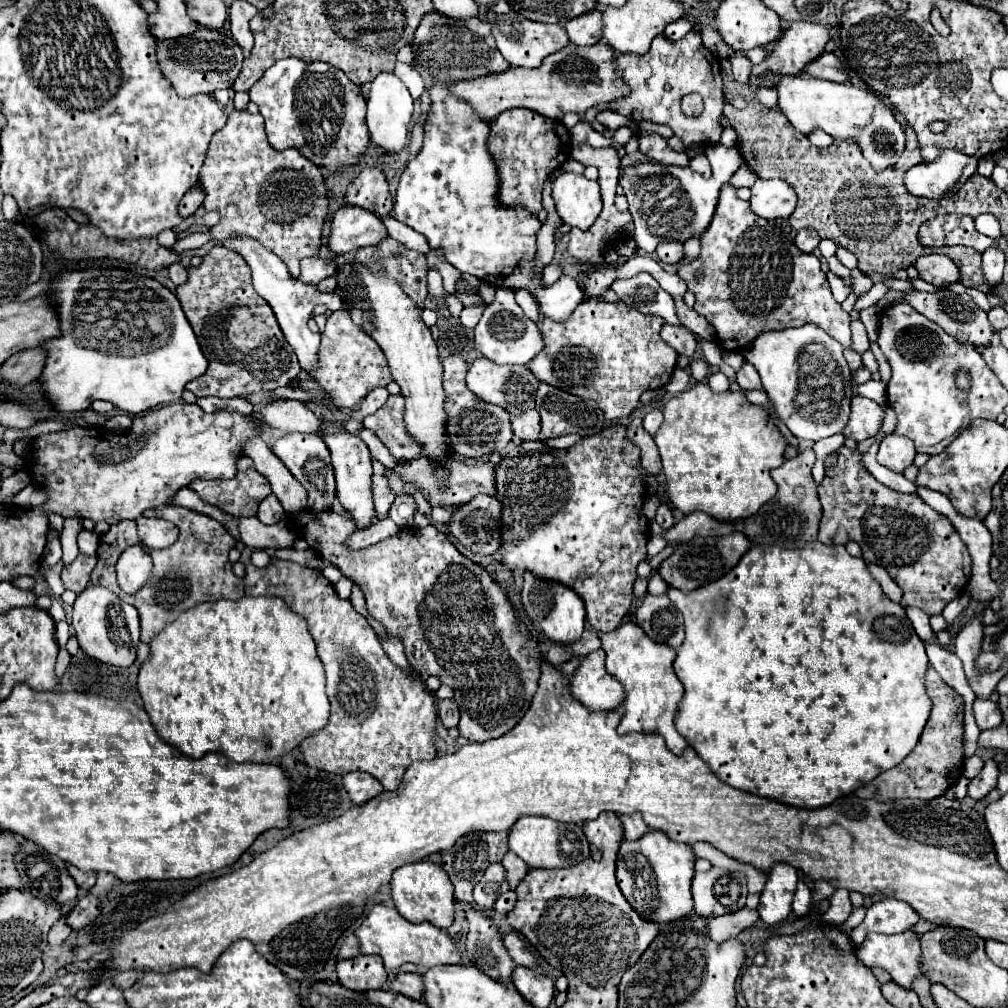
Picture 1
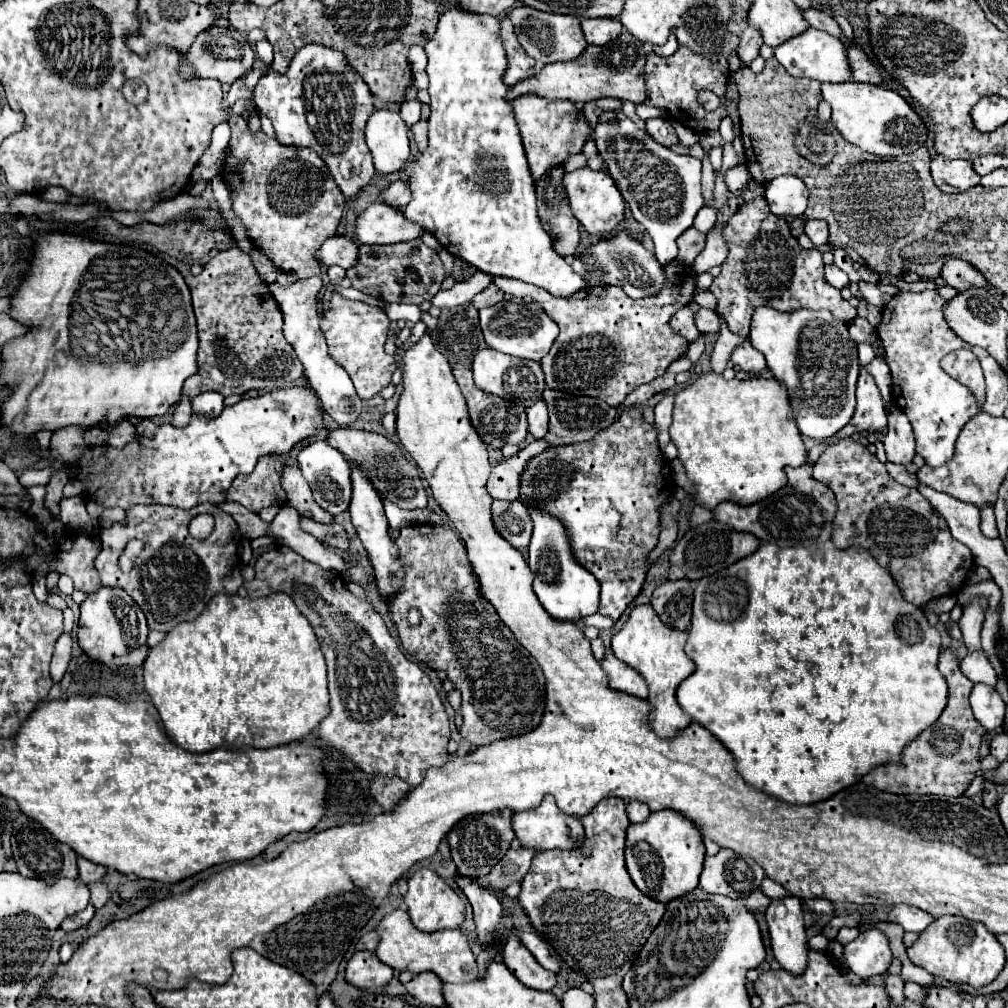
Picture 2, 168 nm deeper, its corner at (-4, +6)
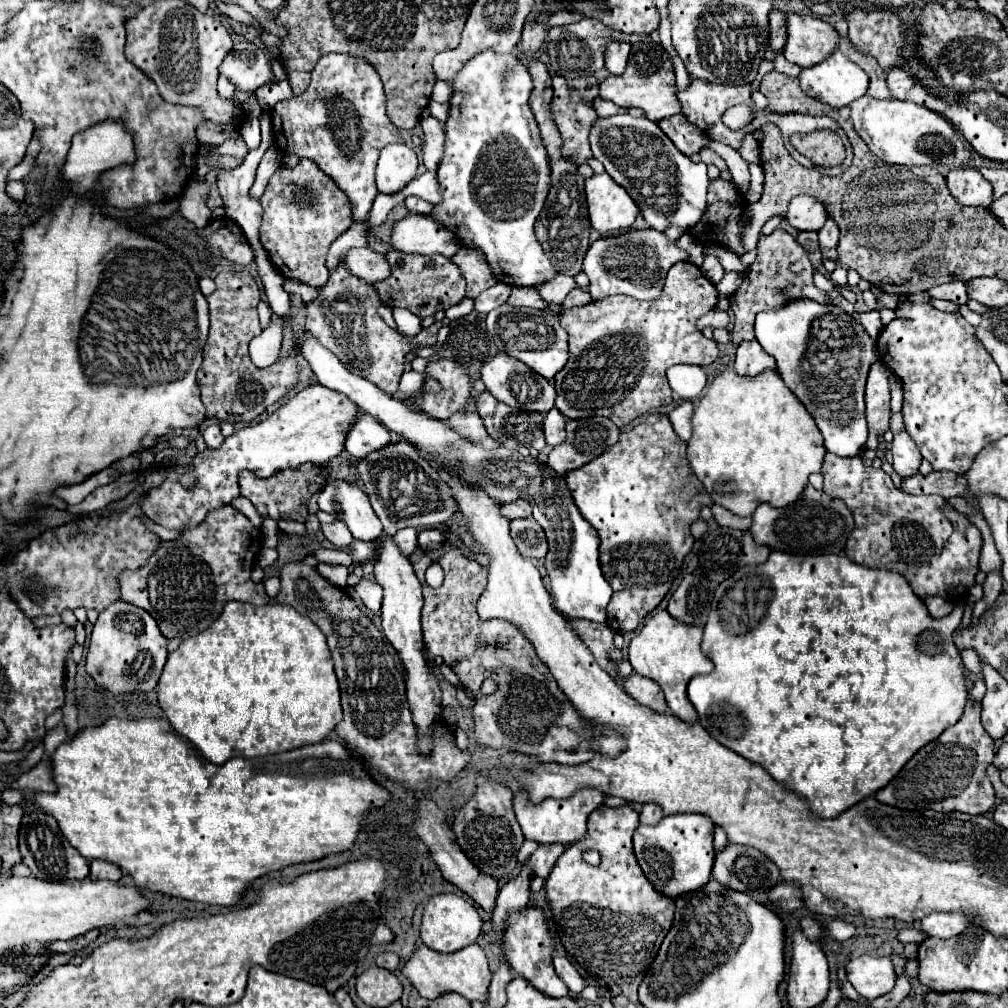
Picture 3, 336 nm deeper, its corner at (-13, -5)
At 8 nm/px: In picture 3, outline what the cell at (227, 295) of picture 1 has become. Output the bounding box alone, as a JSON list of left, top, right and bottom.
[197,272,297,426]

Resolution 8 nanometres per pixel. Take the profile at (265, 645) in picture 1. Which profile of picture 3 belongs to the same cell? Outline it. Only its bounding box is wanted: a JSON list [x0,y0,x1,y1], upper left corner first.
[157,602,343,766]

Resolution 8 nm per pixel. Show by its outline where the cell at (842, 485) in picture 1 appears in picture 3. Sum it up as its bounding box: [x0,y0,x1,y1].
[823,454,983,604]

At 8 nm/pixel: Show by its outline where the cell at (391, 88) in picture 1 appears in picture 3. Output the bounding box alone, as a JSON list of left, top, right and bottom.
[375,144,417,194]

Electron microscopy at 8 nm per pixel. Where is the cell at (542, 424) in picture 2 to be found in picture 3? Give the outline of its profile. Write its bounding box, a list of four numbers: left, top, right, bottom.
[543,408,567,446]

